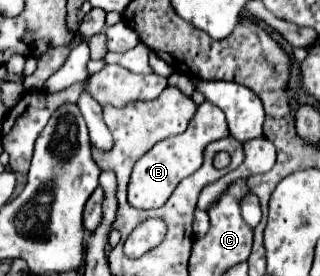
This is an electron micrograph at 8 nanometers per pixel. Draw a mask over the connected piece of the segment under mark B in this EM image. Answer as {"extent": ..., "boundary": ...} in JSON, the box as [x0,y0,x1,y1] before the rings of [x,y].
{"extent":[128,103,229,209],"boundary":[[[202,103],[196,109],[196,115],[192,117],[188,129],[182,135],[158,141],[144,157],[140,157],[132,169],[130,183],[128,183],[128,203],[136,209],[156,209],[162,207],[176,185],[192,171],[198,169],[203,163],[204,147],[209,143],[221,139],[221,135],[229,135],[226,118],[221,109],[216,109],[212,103]]]}

